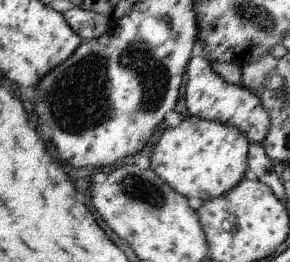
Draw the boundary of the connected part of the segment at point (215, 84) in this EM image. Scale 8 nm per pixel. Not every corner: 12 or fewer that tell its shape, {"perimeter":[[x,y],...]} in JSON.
{"perimeter":[[207,57],[188,66],[191,117],[237,127],[248,142],[270,133],[260,96],[225,81]]}

